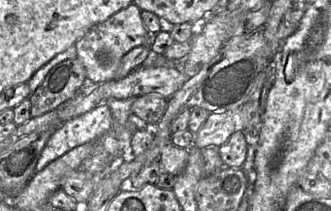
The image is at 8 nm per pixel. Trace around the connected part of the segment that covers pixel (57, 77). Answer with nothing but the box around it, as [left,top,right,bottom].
[29,58,86,117]

